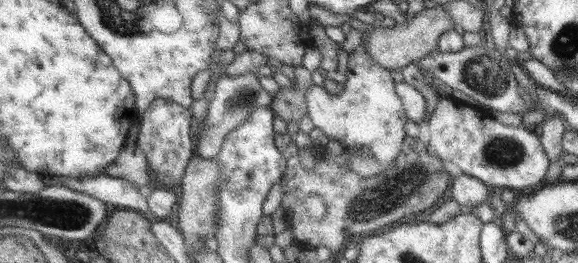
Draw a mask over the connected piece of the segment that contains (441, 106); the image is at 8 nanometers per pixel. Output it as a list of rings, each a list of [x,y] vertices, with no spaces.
[[[452,98],[438,100],[428,121],[428,145],[435,157],[451,161],[461,173],[475,177],[483,184],[514,192],[543,182],[550,161],[541,147],[537,129],[503,125],[483,108],[459,103]]]

